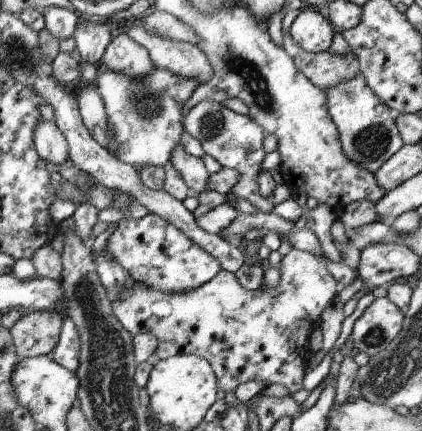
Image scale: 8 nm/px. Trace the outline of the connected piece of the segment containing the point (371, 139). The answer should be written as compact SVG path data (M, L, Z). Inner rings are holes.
M362 74L327 89L327 92L328 111L337 125L346 157L376 173L404 145L395 122L395 112L370 90Z

